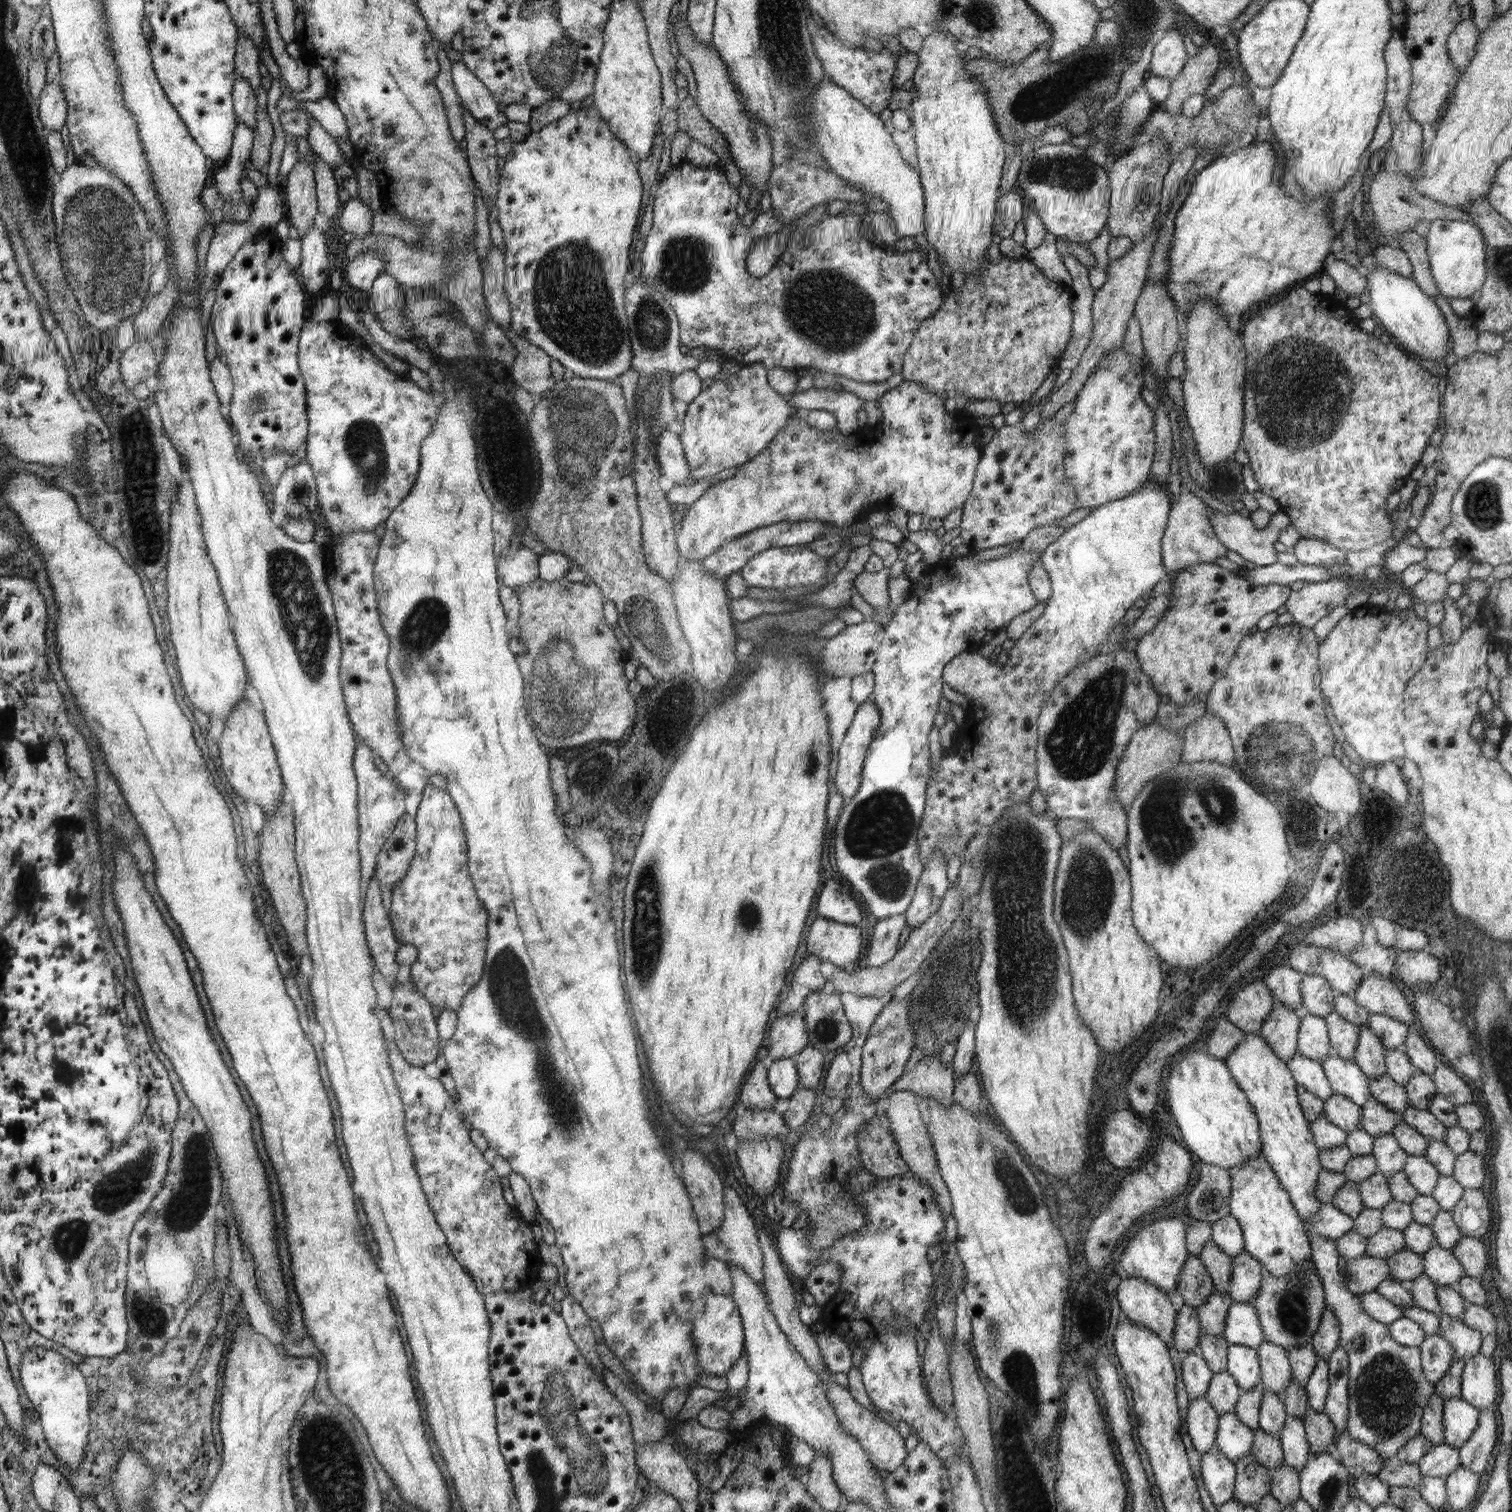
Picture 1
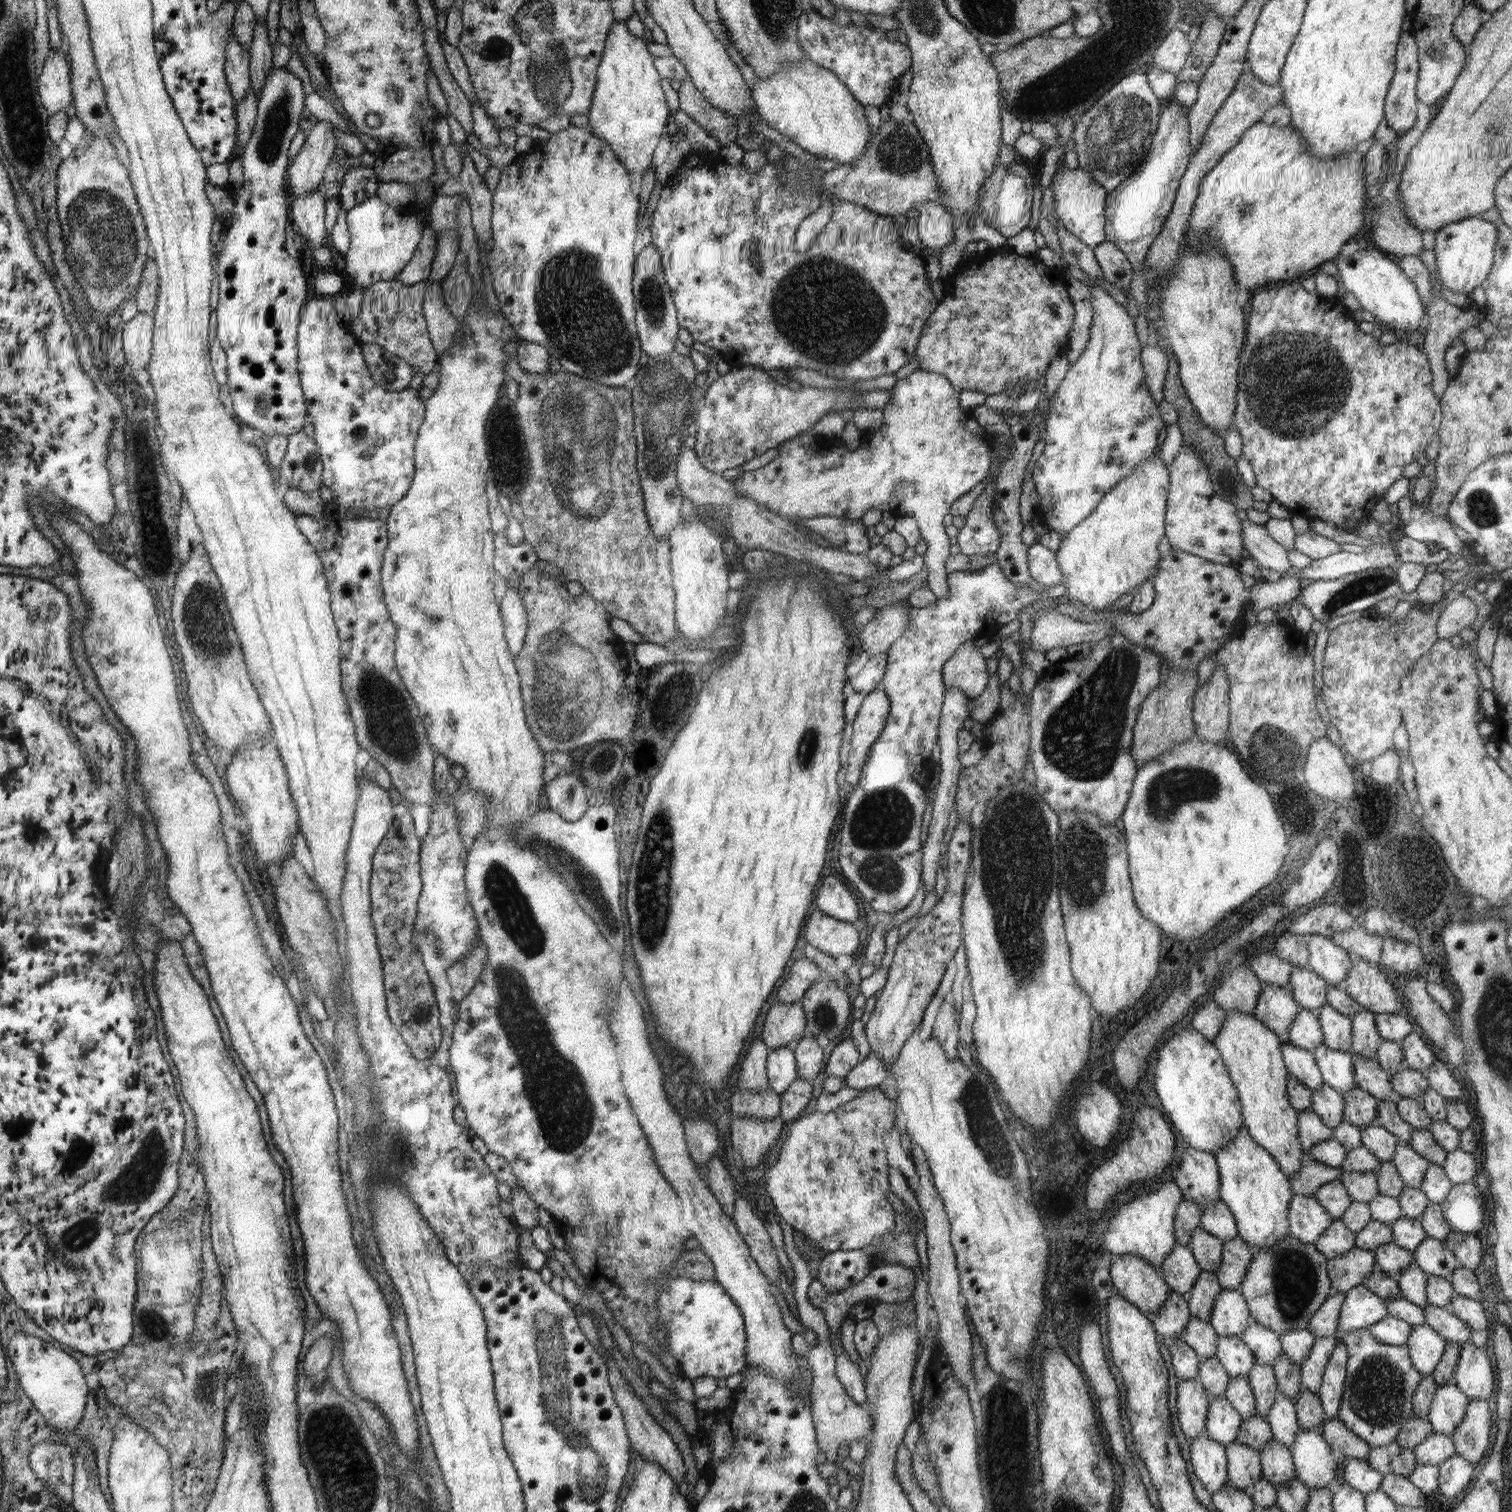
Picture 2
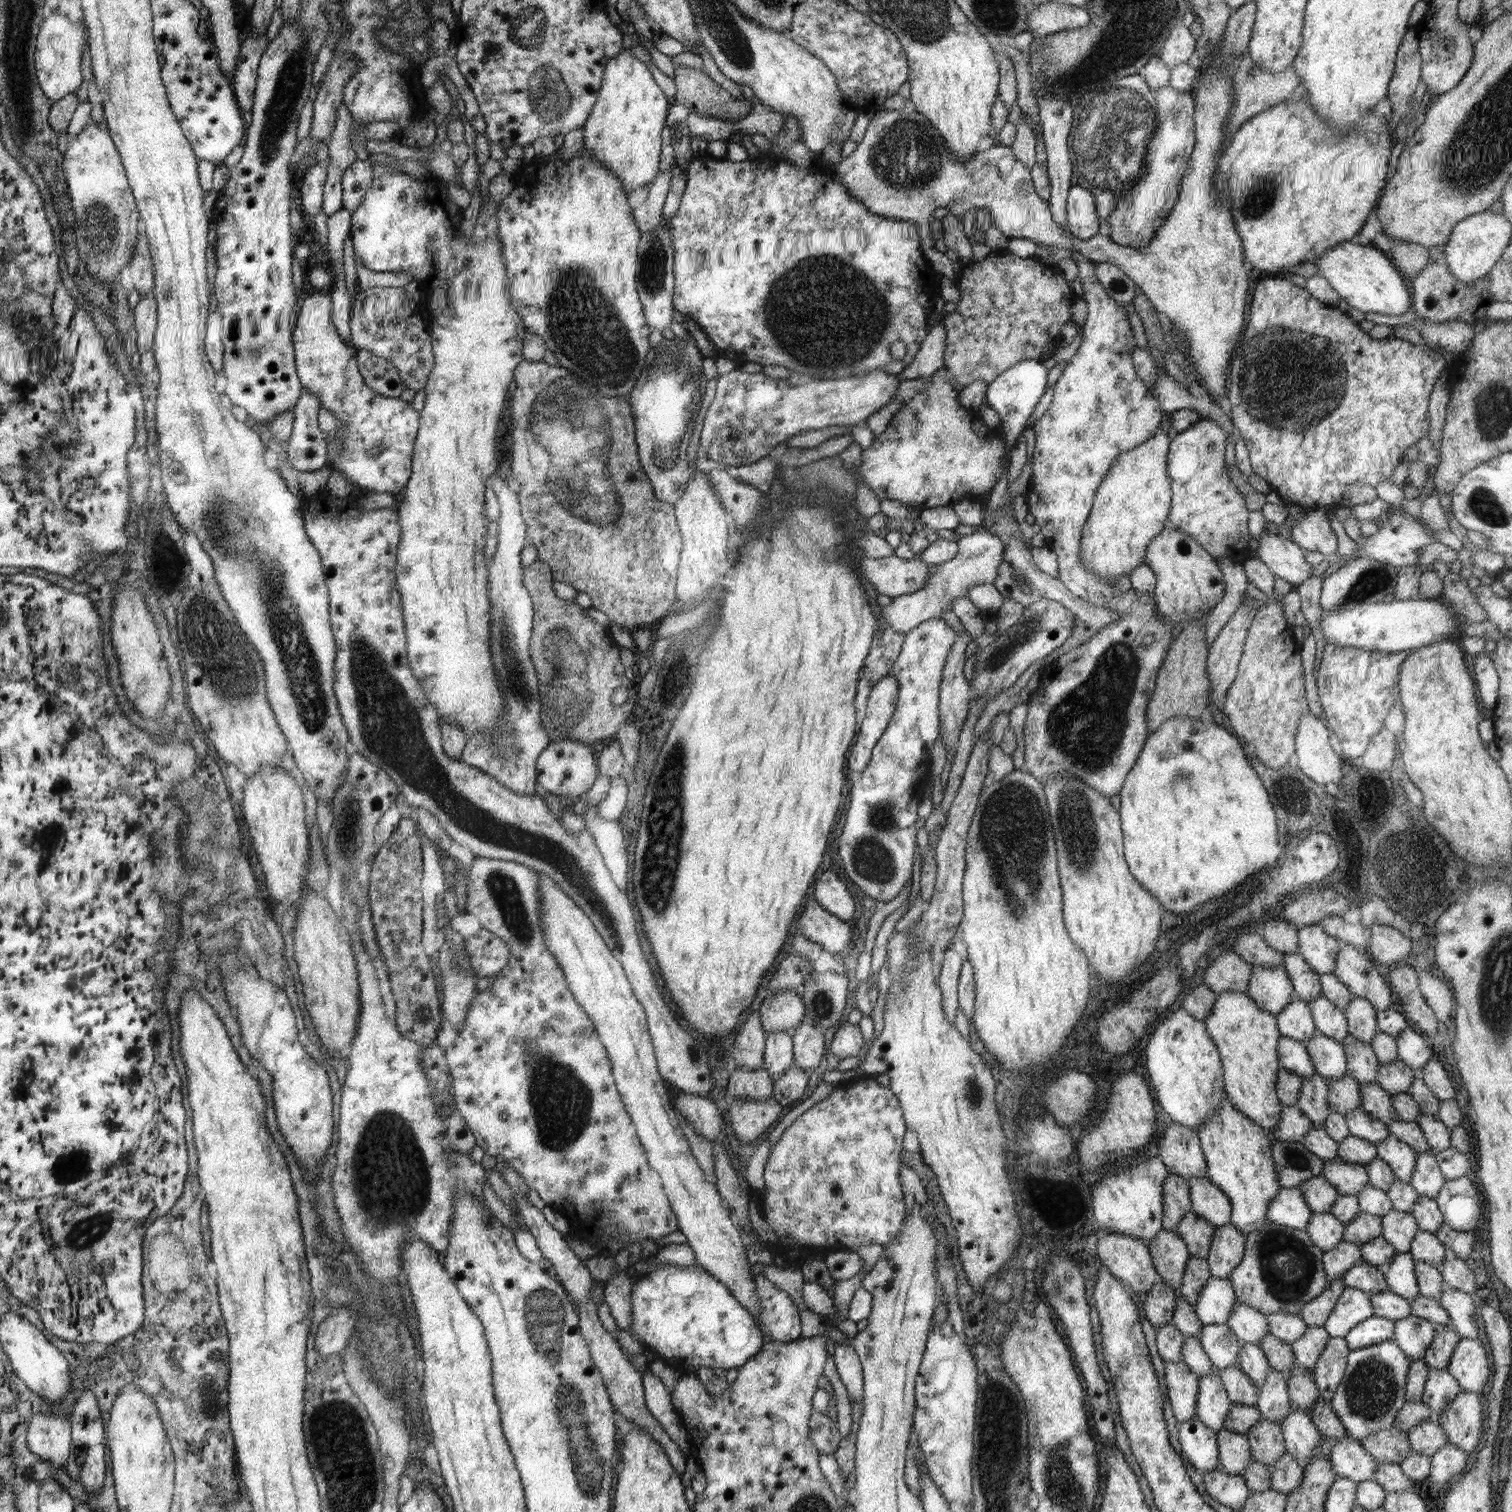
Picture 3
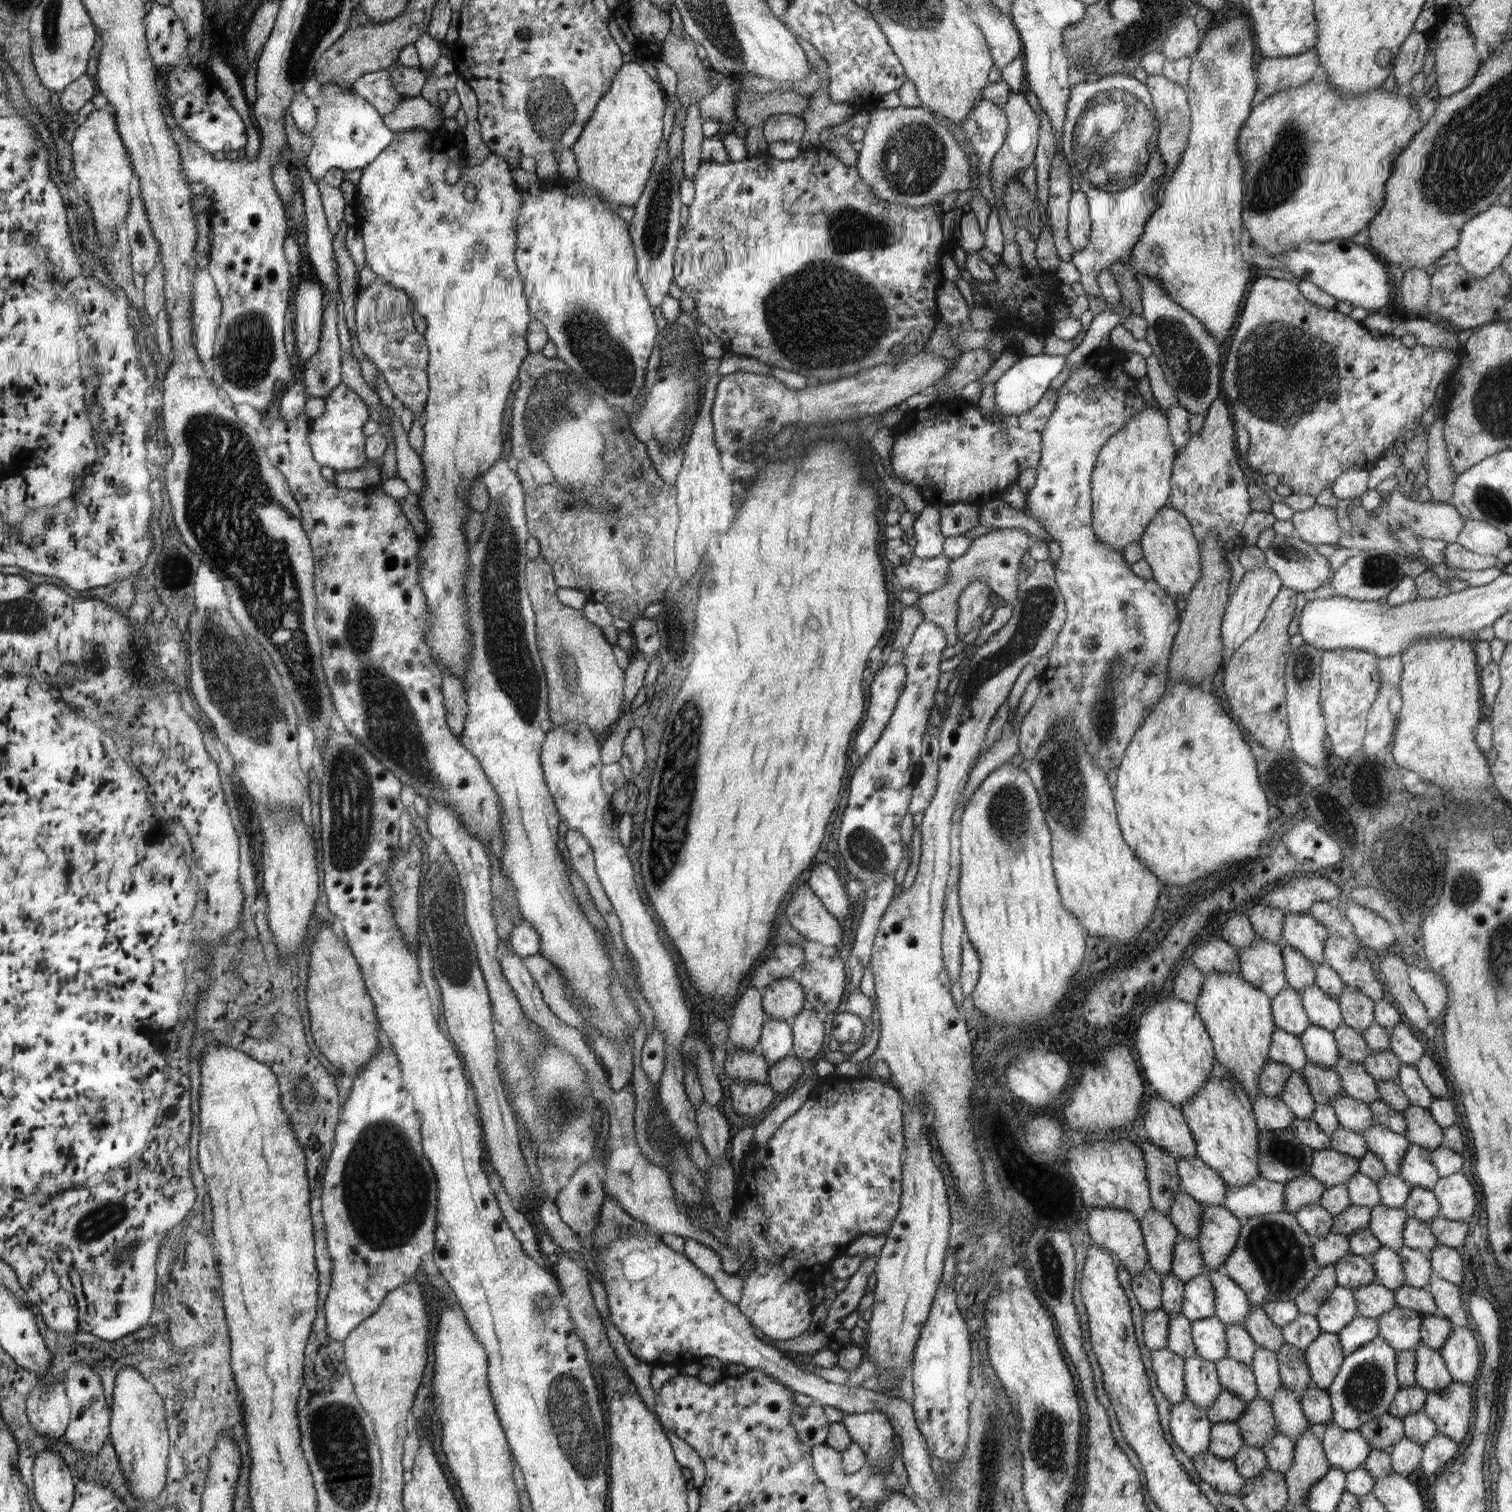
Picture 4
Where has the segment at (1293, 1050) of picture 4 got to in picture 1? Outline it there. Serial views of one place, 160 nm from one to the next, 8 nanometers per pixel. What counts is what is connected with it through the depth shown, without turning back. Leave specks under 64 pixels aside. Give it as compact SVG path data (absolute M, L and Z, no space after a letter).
M1298 1052L1293 1054L1292 1058L1289 1058L1286 1062L1297 1084L1302 1085L1314 1096L1324 1101L1335 1093L1321 1062L1318 1063L1315 1060L1304 1058Z

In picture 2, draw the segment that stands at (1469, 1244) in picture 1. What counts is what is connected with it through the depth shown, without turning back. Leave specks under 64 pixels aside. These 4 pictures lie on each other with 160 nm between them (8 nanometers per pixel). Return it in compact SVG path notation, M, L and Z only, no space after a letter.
M1452 1230L1444 1241L1448 1250L1454 1253L1460 1267L1477 1271L1482 1262L1482 1244L1476 1234Z

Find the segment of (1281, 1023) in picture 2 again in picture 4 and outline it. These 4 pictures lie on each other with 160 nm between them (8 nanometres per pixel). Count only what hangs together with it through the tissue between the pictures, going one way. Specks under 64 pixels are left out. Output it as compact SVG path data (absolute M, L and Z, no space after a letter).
M1258 938L1237 951L1240 976L1271 999L1289 987L1280 943Z

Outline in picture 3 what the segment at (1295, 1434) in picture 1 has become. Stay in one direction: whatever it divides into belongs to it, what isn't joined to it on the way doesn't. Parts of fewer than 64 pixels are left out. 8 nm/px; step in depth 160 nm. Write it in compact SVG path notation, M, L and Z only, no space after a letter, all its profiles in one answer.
M1274 1369L1264 1379L1264 1387L1259 1390L1259 1399L1255 1406L1261 1418L1282 1425L1282 1420L1290 1412L1291 1405L1284 1375Z

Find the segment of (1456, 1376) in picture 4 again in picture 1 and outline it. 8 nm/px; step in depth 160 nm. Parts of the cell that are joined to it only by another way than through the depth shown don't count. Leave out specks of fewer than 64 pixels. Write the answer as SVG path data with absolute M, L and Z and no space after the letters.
M1476 1354L1474 1359L1465 1362L1460 1378L1461 1398L1479 1411L1493 1408L1498 1394L1496 1366L1492 1358Z

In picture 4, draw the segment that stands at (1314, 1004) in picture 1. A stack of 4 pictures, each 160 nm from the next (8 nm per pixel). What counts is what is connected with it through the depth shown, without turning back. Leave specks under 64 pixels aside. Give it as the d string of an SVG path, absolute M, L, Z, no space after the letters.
M1292 946L1281 947L1287 983L1298 992L1315 983L1315 966Z

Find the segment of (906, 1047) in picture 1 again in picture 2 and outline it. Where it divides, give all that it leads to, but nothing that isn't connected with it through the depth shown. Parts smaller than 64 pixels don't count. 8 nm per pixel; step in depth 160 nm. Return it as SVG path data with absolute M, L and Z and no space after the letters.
M958 818L957 821L952 838L948 842L948 854L943 861L948 862L944 895L926 916L918 918L918 923L904 939L898 940L888 978L865 1027L871 1050L877 1054L887 1070L901 1053L911 1033L916 1031L916 1027L922 1022L926 1006L930 1002L930 997L937 991L946 965L953 959L961 945L963 895L970 873L972 861L970 846L974 832L970 820Z

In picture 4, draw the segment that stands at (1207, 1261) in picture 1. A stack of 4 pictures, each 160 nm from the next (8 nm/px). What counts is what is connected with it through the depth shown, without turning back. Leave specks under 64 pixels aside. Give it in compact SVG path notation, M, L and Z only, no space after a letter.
M1180 1190L1175 1196L1168 1218L1180 1235L1197 1241L1200 1234L1203 1207L1192 1196L1186 1194L1184 1190Z

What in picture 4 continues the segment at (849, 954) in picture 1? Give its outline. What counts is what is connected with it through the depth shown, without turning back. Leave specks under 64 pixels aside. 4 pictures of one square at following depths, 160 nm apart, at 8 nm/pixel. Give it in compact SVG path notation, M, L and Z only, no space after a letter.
M799 885L788 900L786 919L807 940L836 947L842 942L842 928L835 916L808 885Z

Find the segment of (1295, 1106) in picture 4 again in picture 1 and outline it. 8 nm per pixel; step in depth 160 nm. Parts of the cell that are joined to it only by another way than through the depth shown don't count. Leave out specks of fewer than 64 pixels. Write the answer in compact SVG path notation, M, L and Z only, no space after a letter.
M1334 1093L1328 1100L1324 1100L1323 1116L1342 1130L1361 1129L1361 1106L1354 1104L1349 1098Z

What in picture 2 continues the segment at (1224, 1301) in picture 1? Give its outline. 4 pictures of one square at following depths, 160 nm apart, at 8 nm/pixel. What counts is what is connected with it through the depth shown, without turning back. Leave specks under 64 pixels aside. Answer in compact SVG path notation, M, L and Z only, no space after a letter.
M1203 1271L1196 1280L1193 1289L1184 1295L1191 1316L1198 1320L1209 1322L1214 1303L1223 1288L1219 1284L1219 1278L1215 1273Z

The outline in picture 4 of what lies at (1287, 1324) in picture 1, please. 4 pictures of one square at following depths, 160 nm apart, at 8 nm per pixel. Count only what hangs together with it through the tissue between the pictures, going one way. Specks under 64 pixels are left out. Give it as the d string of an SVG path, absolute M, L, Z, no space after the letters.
M1275 1212L1262 1216L1252 1216L1242 1221L1238 1242L1227 1258L1223 1271L1246 1293L1254 1306L1264 1306L1266 1302L1294 1301L1303 1290L1319 1275L1319 1264L1313 1259L1314 1239L1299 1225L1290 1212Z

